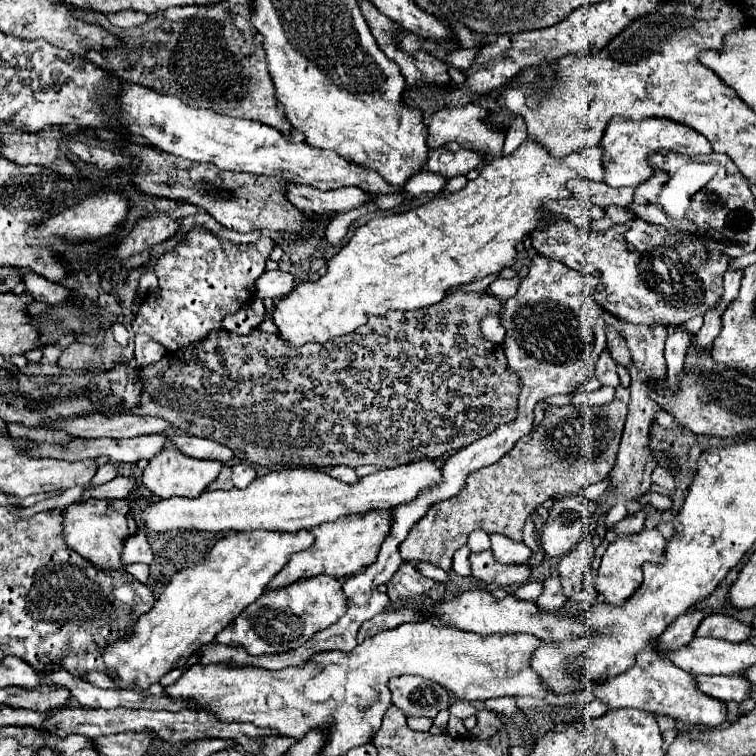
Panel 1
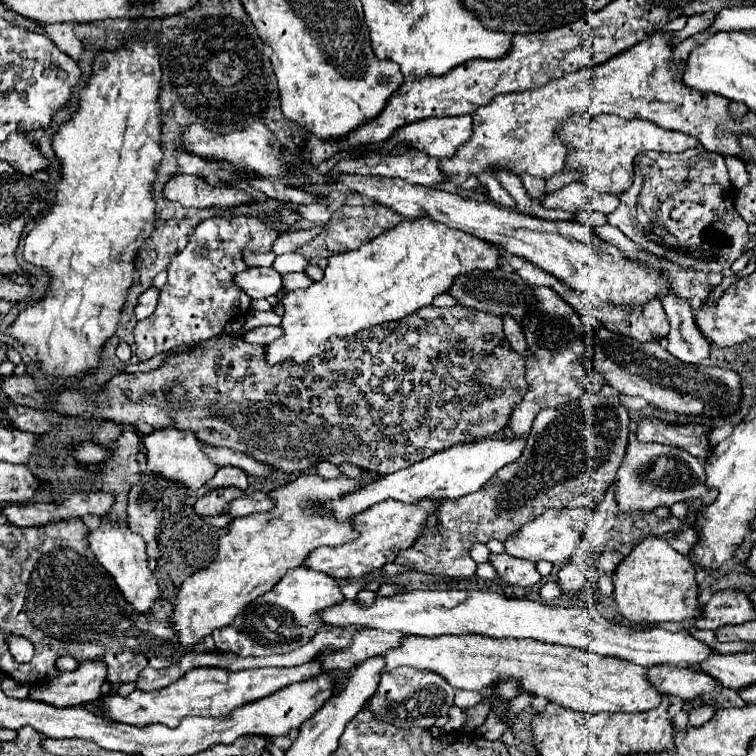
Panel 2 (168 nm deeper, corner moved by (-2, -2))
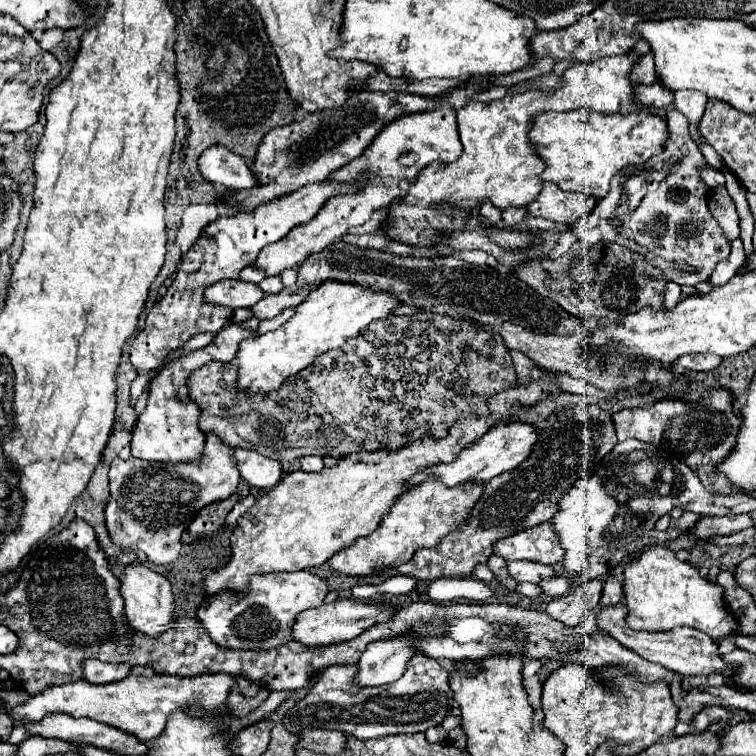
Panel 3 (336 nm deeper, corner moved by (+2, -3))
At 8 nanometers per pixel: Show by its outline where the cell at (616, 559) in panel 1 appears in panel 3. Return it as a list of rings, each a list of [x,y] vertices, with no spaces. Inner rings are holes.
[[[652,546],[650,550],[642,552],[638,558],[630,560],[624,566],[624,600],[628,606],[628,616],[626,622],[632,630],[648,630],[648,632],[658,632],[658,630],[672,630],[676,626],[690,626],[706,632],[712,640],[722,640],[724,636],[732,634],[736,630],[736,622],[730,618],[724,600],[722,600],[722,588],[718,584],[708,582],[702,578],[700,570],[688,562],[680,562],[676,554],[666,548],[666,546]]]

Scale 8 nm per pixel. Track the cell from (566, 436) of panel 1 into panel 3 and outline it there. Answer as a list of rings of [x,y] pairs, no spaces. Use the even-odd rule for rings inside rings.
[[[576,406],[552,412],[540,426],[538,440],[528,460],[524,460],[516,470],[492,478],[492,482],[484,486],[468,520],[442,538],[434,548],[418,550],[410,562],[398,566],[398,572],[418,580],[472,576],[474,566],[488,560],[496,540],[548,522],[556,514],[564,490],[572,488],[578,480],[592,476],[602,458],[616,444],[618,438],[616,428],[612,426],[612,414],[604,408]]]

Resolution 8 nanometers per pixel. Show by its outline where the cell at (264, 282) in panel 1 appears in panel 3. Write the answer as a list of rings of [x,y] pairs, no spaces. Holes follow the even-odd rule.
[[[220,280],[212,286],[206,288],[204,298],[212,304],[220,306],[230,306],[230,308],[240,308],[240,306],[254,306],[264,298],[264,292],[258,284],[252,282],[242,282],[242,280]]]

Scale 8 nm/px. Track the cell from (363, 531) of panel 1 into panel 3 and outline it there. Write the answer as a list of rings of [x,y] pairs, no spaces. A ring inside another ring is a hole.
[[[428,478],[424,484],[400,494],[394,506],[390,506],[388,514],[382,518],[380,526],[372,534],[358,538],[352,546],[328,558],[328,566],[348,576],[368,576],[390,566],[398,568],[400,564],[408,562],[416,550],[436,546],[448,532],[460,526],[464,518],[468,518],[472,506],[476,504],[476,498],[480,498],[482,486],[484,484],[478,486],[476,482],[468,482],[464,486],[446,488],[435,478]]]

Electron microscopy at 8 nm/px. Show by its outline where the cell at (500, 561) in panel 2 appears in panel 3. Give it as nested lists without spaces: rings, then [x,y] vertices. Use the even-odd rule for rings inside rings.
[[[506,562],[506,568],[516,582],[540,582],[542,578],[554,576],[550,566],[534,562]]]

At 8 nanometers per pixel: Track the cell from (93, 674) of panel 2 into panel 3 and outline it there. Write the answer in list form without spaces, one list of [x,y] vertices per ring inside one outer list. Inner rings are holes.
[[[88,658],[82,662],[82,680],[90,684],[110,684],[116,680],[122,680],[130,674],[128,664],[102,664],[96,658]]]

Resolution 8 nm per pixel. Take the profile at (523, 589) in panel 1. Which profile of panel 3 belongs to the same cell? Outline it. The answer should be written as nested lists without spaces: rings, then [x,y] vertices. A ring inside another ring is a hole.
[[[558,576],[558,578],[544,578],[544,582],[540,582],[540,588],[546,596],[556,598],[568,592],[568,578]]]

